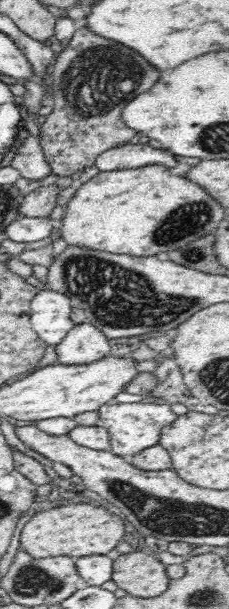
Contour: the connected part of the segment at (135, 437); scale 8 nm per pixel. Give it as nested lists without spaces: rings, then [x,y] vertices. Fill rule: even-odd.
[[[124,403],[105,404],[98,410],[99,423],[110,434],[110,450],[121,457],[135,456],[151,446],[161,442],[161,432],[165,426],[175,422],[178,416],[173,413],[169,404],[161,403]]]

